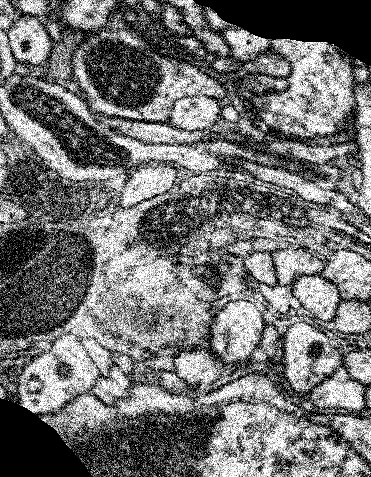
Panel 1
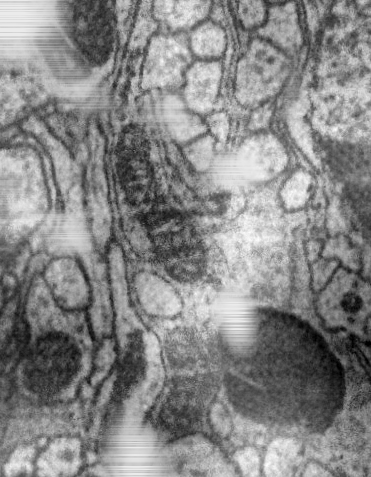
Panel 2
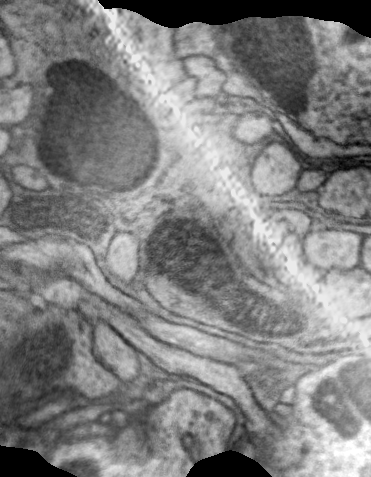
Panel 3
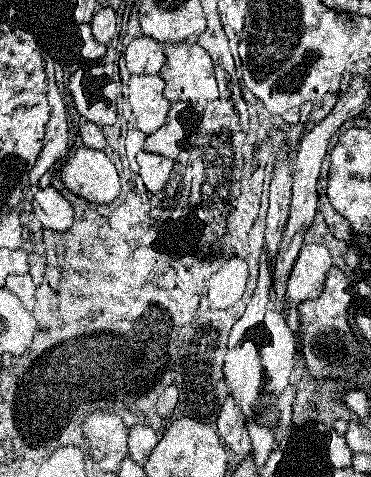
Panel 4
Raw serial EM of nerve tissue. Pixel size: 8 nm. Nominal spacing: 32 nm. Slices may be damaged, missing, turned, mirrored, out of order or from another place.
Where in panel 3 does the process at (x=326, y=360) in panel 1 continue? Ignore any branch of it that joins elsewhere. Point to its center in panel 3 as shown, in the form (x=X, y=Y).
(x=348, y=193)

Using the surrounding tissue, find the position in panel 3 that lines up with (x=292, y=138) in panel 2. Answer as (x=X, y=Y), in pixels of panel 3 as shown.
(x=298, y=147)

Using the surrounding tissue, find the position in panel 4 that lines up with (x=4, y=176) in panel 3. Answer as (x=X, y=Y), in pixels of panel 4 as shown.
(x=169, y=425)

